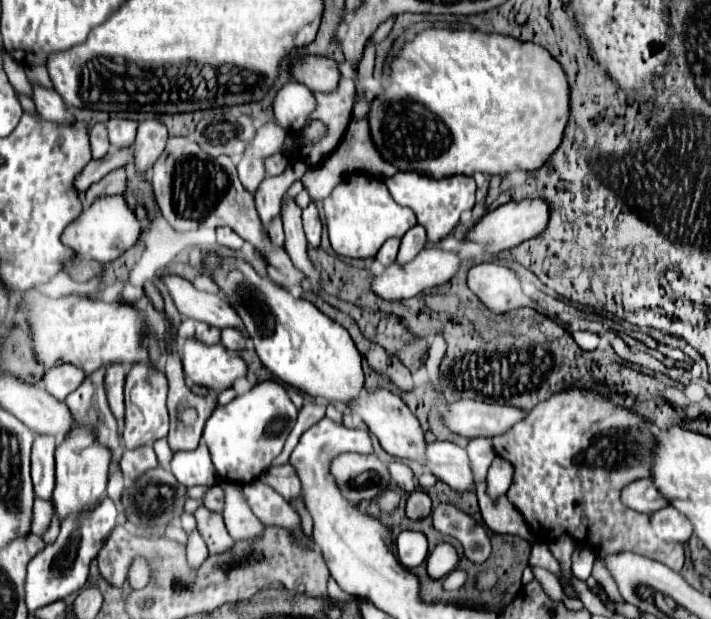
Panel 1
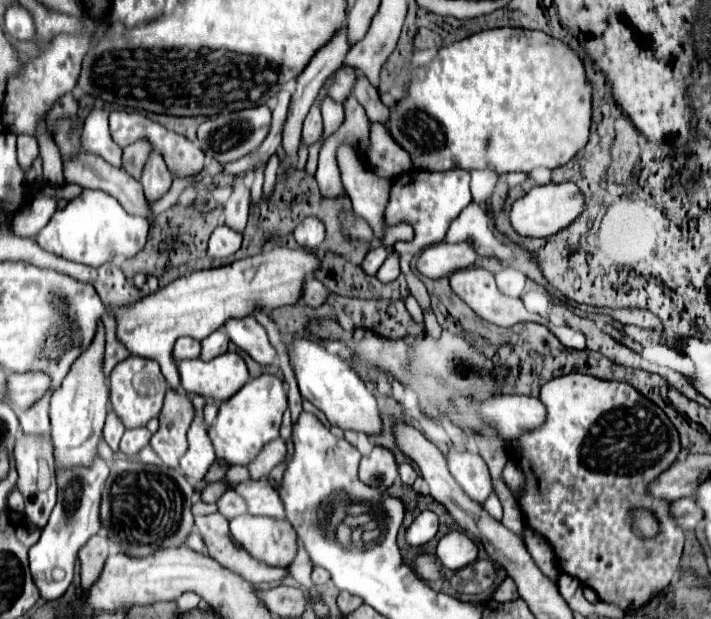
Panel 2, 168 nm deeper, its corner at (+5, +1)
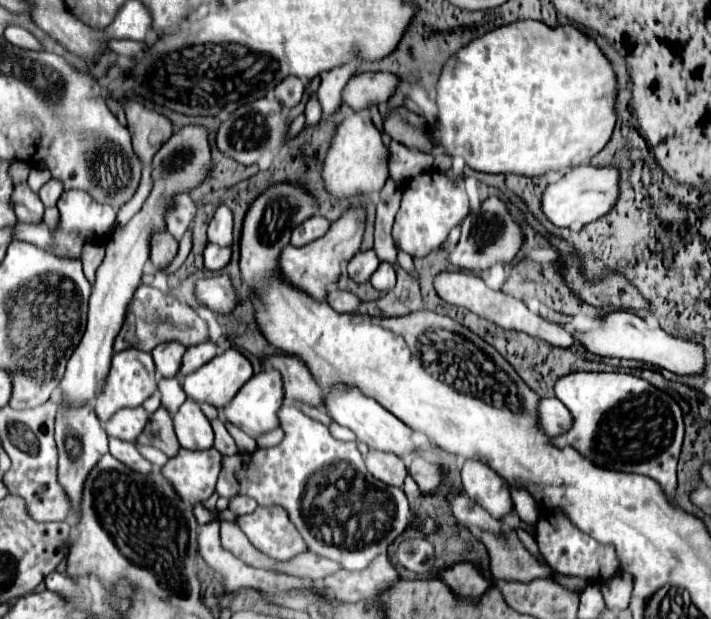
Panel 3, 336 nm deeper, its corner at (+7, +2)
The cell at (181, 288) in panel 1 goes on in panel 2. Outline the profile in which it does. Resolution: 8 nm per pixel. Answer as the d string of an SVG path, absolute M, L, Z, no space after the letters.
M254 316L230 318L222 328L238 348L250 354L252 360L256 360L262 366L272 364L276 350L270 346L266 330L256 322Z

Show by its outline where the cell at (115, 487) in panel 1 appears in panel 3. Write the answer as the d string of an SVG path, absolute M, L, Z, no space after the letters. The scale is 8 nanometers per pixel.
M130 347L130 349L114 353L112 367L110 367L110 371L106 375L106 385L102 387L102 391L96 397L94 410L98 415L98 419L104 423L122 407L142 405L154 391L156 391L156 371L154 371L152 355L146 353L146 351L140 351L136 347Z

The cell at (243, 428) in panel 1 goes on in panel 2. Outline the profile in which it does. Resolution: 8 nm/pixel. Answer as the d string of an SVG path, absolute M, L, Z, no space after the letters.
M262 374L246 382L232 398L220 404L216 420L206 426L216 458L230 466L248 466L270 440L276 440L280 436L282 414L286 408L286 390L276 376Z

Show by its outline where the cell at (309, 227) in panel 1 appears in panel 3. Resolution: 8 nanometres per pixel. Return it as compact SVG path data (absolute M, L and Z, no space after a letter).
M314 215L308 221L304 221L302 225L298 225L292 233L292 245L294 247L302 247L306 243L312 243L316 239L320 239L330 227L330 221L322 215Z

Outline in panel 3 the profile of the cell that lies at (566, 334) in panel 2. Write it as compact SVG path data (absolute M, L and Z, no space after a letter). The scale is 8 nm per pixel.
M442 271L442 273L438 273L436 279L434 279L434 289L436 289L438 297L444 299L446 303L458 305L458 307L466 307L468 311L472 311L472 313L476 313L478 317L484 317L484 319L496 323L496 325L502 327L502 329L524 331L524 333L528 333L528 335L532 335L532 337L538 337L538 339L548 341L548 343L554 345L554 347L570 347L570 345L574 343L574 337L572 337L570 333L566 333L562 327L558 327L558 325L554 325L554 323L548 323L548 321L544 321L542 317L530 313L530 311L526 309L526 305L524 305L522 301L514 299L512 295L492 291L490 287L486 287L486 283L484 283L480 277L476 277L476 275L472 275L472 273L462 273L462 271L460 271L460 273L448 273L448 271Z

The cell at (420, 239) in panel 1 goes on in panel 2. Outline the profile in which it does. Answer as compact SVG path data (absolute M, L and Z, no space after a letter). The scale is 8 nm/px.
M396 250L390 252L388 260L380 266L380 270L378 270L376 276L378 276L382 282L392 282L392 280L396 280L396 278L400 276L400 254L398 254Z

